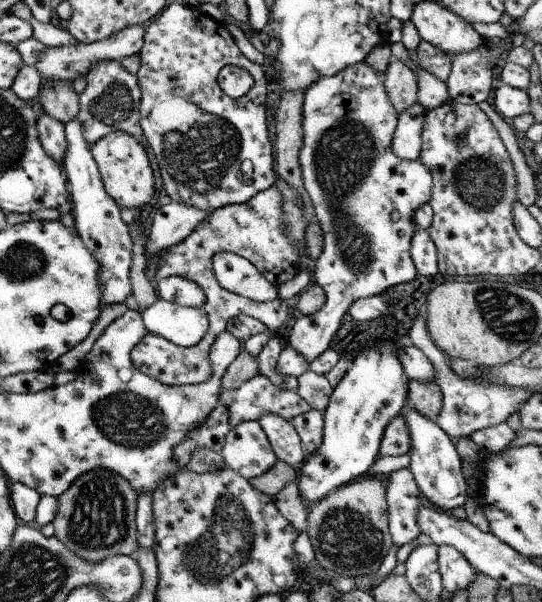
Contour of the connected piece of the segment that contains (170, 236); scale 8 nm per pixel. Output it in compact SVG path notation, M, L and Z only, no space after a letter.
M172 201L160 207L152 220L152 232L145 246L149 251L146 256L158 258L162 250L183 242L215 212L214 209L199 209L199 205L202 203L181 204Z

